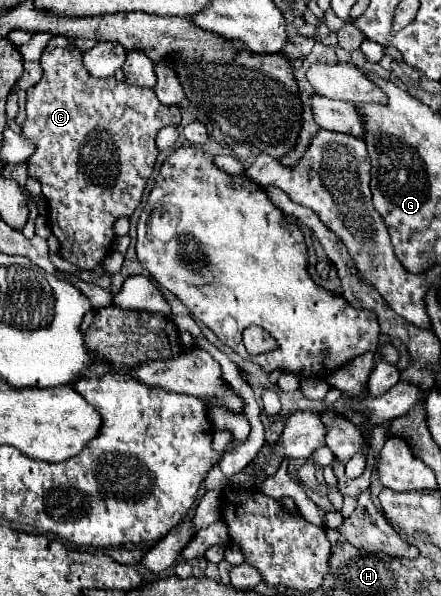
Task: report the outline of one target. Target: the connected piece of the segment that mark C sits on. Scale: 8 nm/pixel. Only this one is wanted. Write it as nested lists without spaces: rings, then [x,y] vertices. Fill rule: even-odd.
[[[62,35],[48,41],[46,49],[42,51],[40,65],[44,69],[44,77],[36,87],[28,89],[28,117],[22,125],[24,137],[36,145],[36,153],[30,159],[30,177],[40,179],[42,183],[42,195],[48,201],[50,229],[60,241],[58,255],[80,269],[94,271],[104,265],[104,259],[112,249],[112,239],[116,237],[114,221],[120,217],[130,217],[142,199],[146,181],[154,171],[154,161],[158,155],[154,143],[158,131],[166,125],[180,125],[180,109],[176,105],[162,105],[152,89],[114,81],[112,77],[90,77],[84,69],[80,49],[70,45],[70,41]],[[102,99],[108,101],[104,107],[100,105]]]

